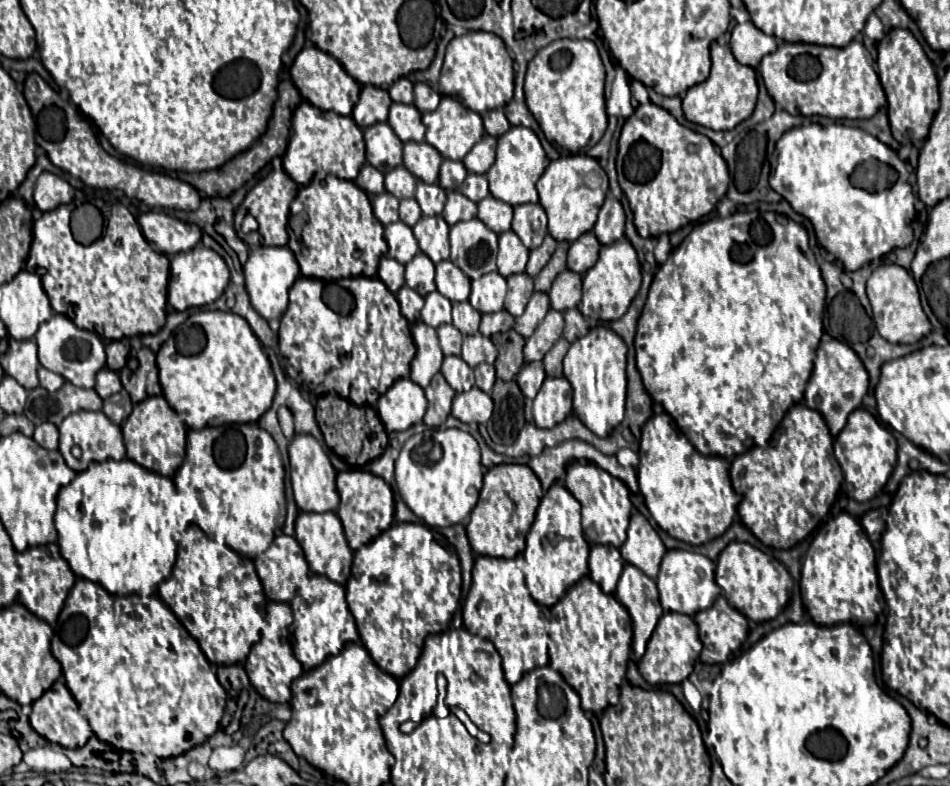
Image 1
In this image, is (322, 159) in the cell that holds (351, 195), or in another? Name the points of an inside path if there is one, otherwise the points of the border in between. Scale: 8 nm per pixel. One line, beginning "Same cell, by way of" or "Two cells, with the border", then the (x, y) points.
Two cells, with the border (299, 187), (309, 184), (310, 180), (315, 176), (315, 173), (317, 172), (332, 173), (334, 176), (337, 176), (338, 178), (354, 181)

